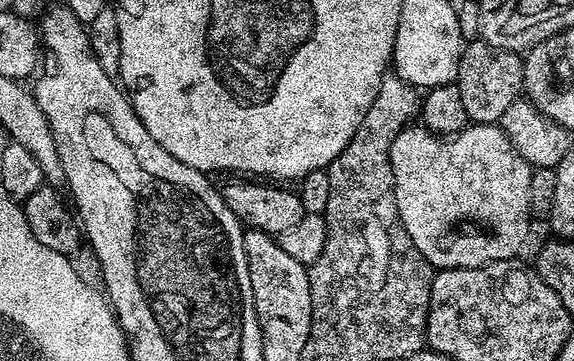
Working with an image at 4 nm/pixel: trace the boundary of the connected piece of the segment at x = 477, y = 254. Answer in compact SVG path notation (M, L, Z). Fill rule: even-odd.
M412 123L397 135L397 139L393 139L391 170L395 180L395 202L397 203L397 211L401 215L401 223L405 227L405 231L409 231L417 251L421 251L421 255L425 255L427 262L436 270L472 269L488 265L494 261L509 261L518 258L519 248L526 243L527 232L530 231L531 224L533 224L531 208L529 207L529 179L533 170L529 162L521 159L521 155L513 147L513 143L509 143L505 131L499 128L498 124L476 125L471 123L461 132L446 137L429 132L422 123Z

